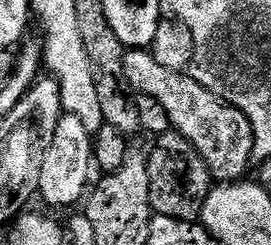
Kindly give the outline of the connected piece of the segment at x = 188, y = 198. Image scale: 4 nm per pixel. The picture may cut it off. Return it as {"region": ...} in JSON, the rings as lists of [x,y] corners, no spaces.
{"region":[[[164,133],[147,153],[149,167],[149,199],[158,216],[182,221],[198,222],[203,215],[203,204],[213,188],[213,178],[207,170],[205,159],[179,133]]]}

